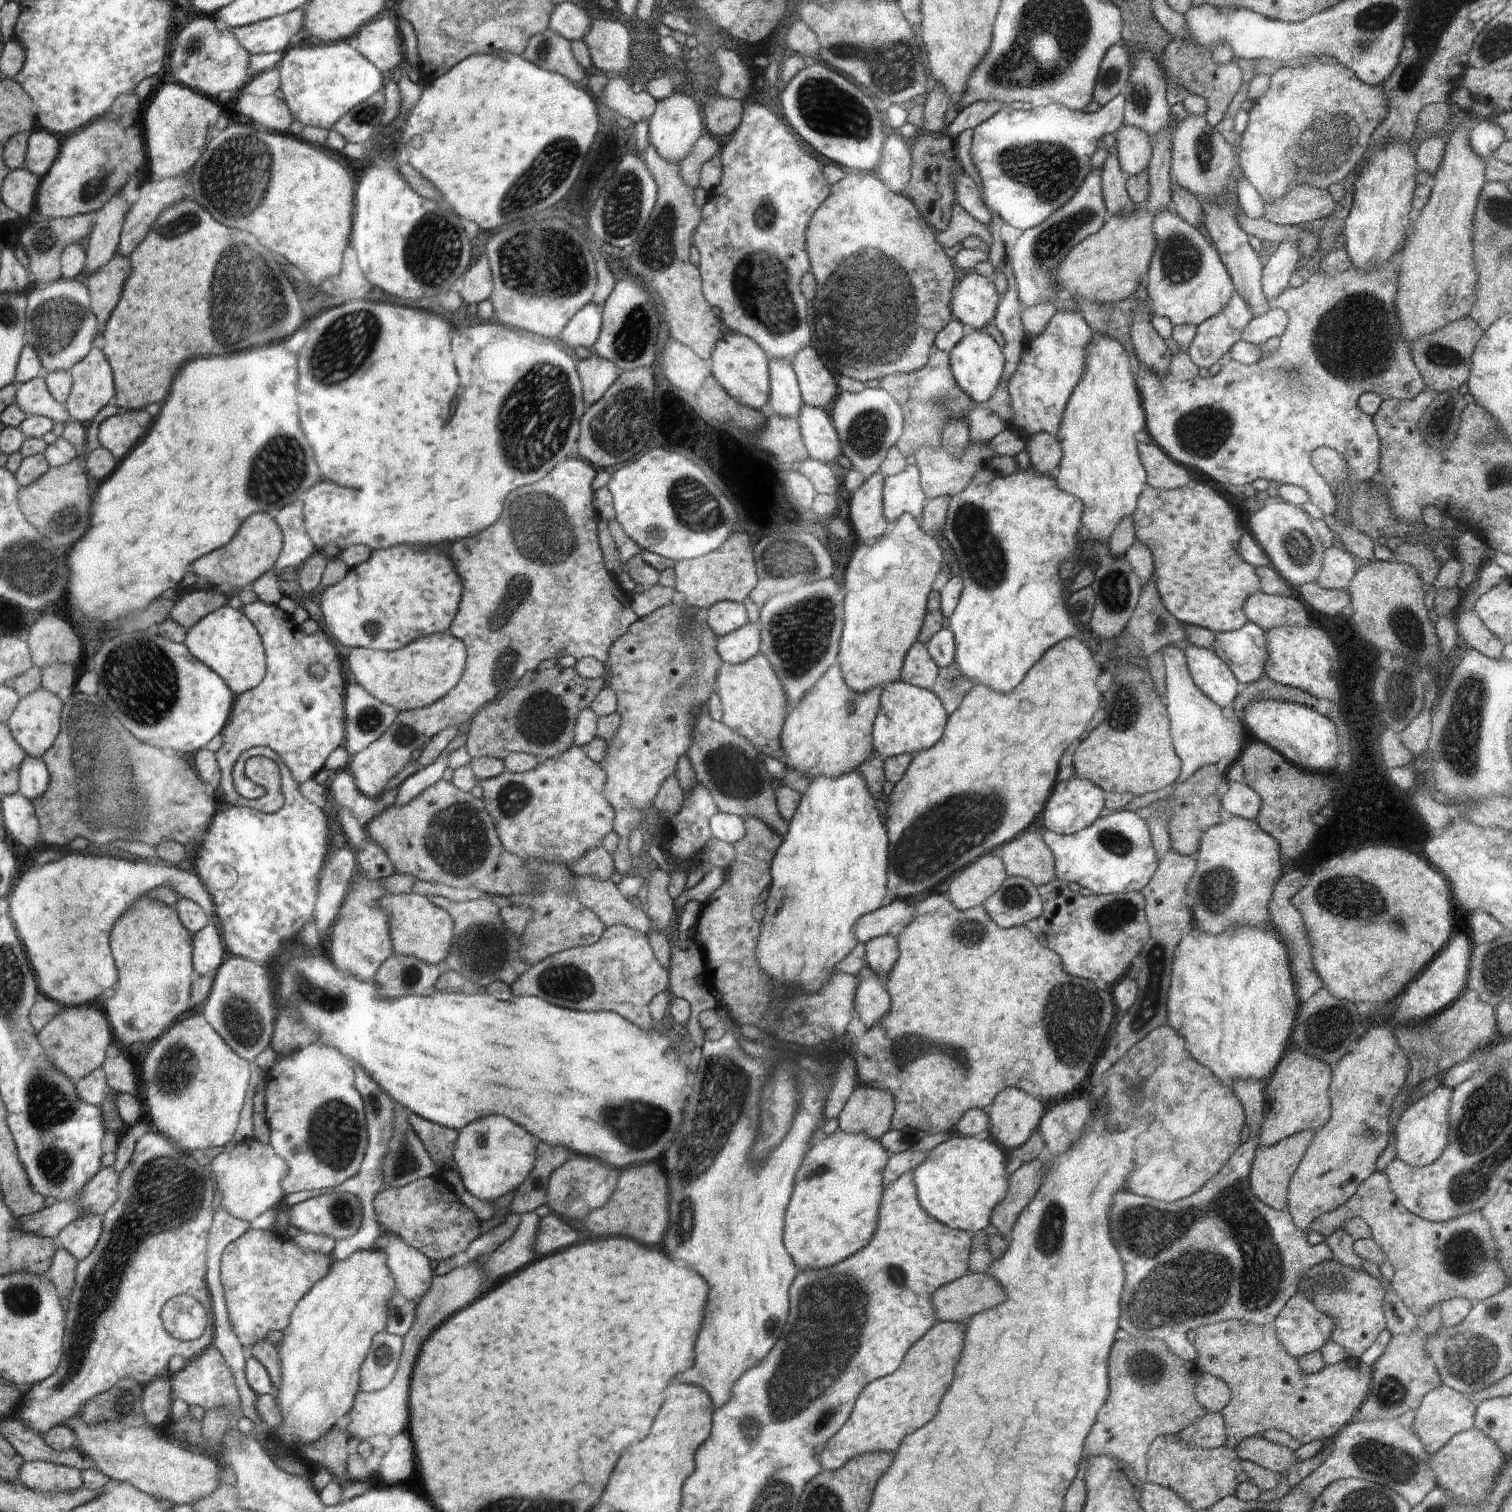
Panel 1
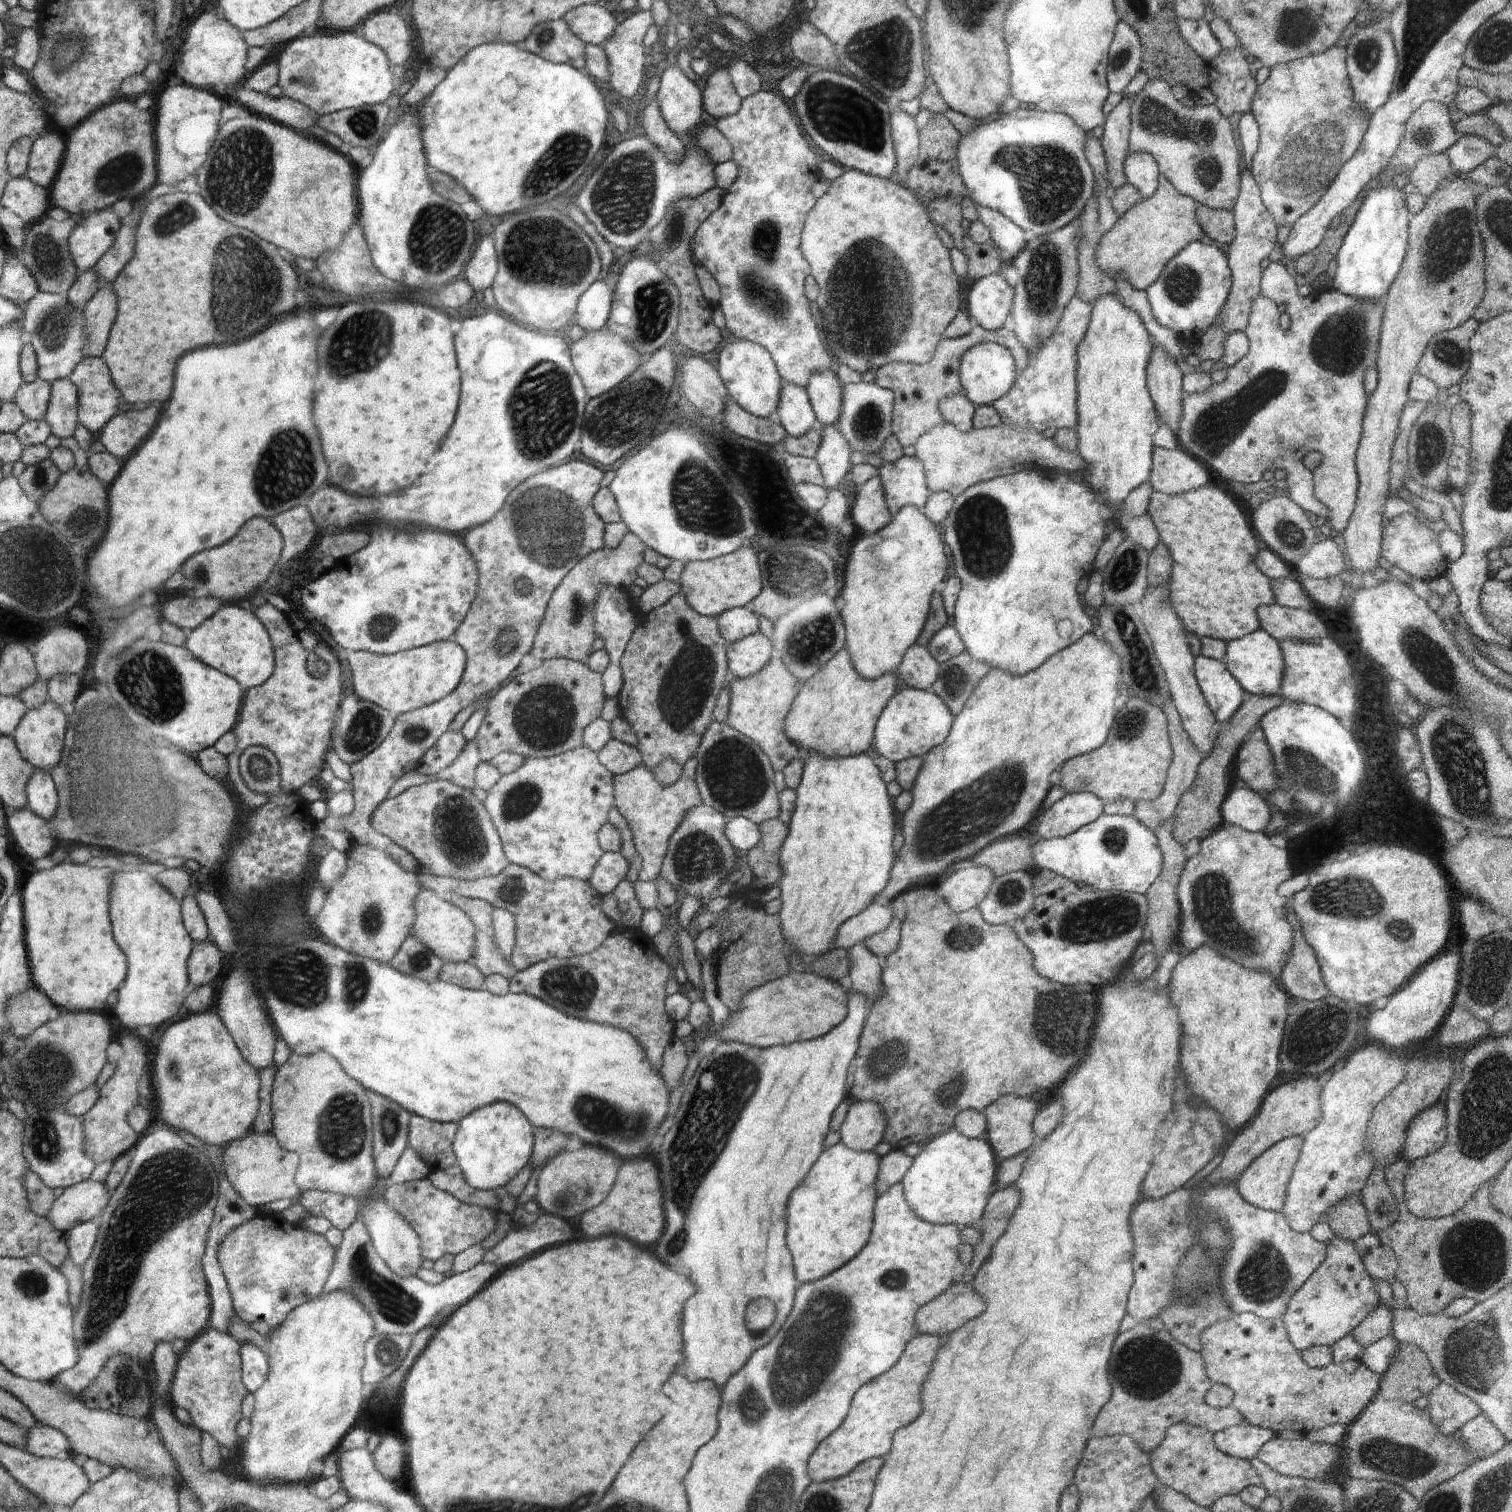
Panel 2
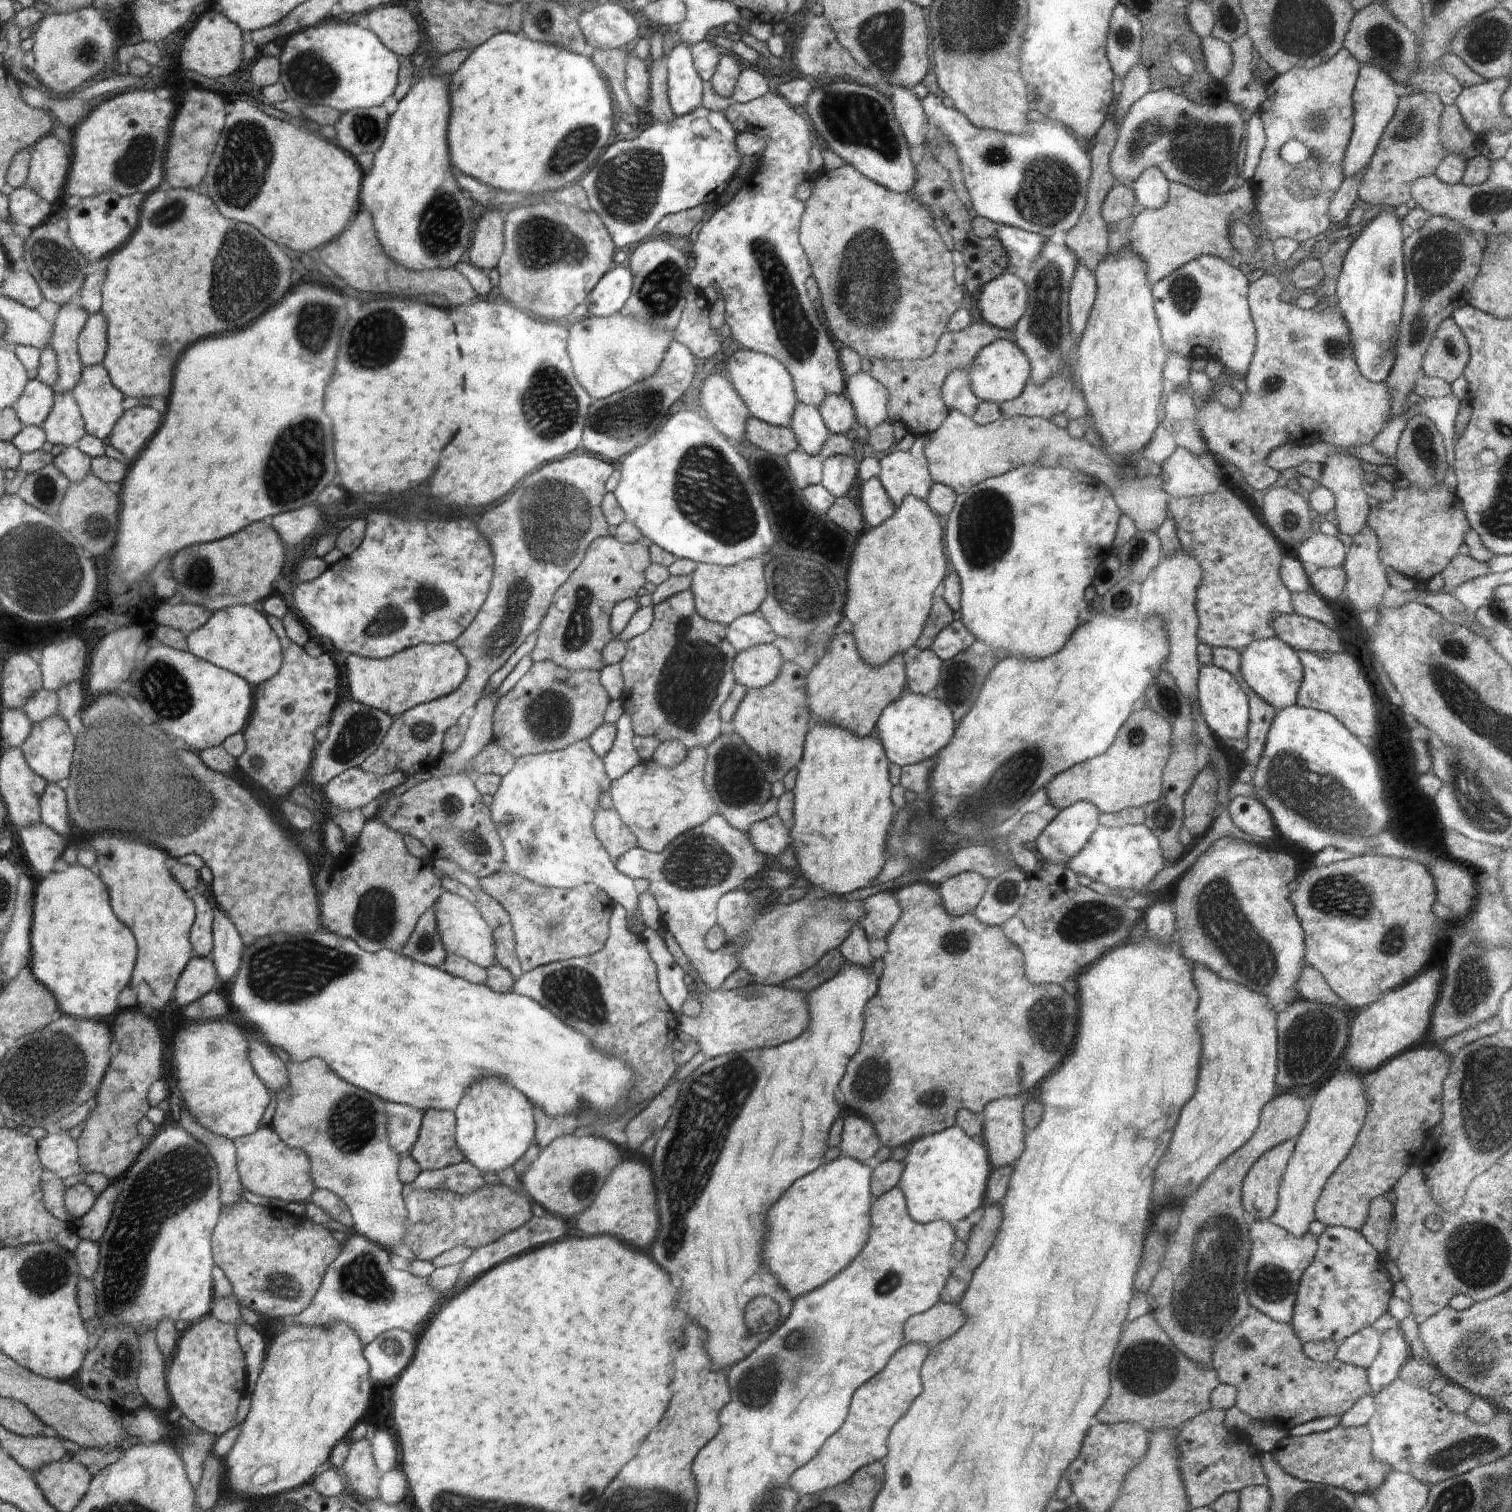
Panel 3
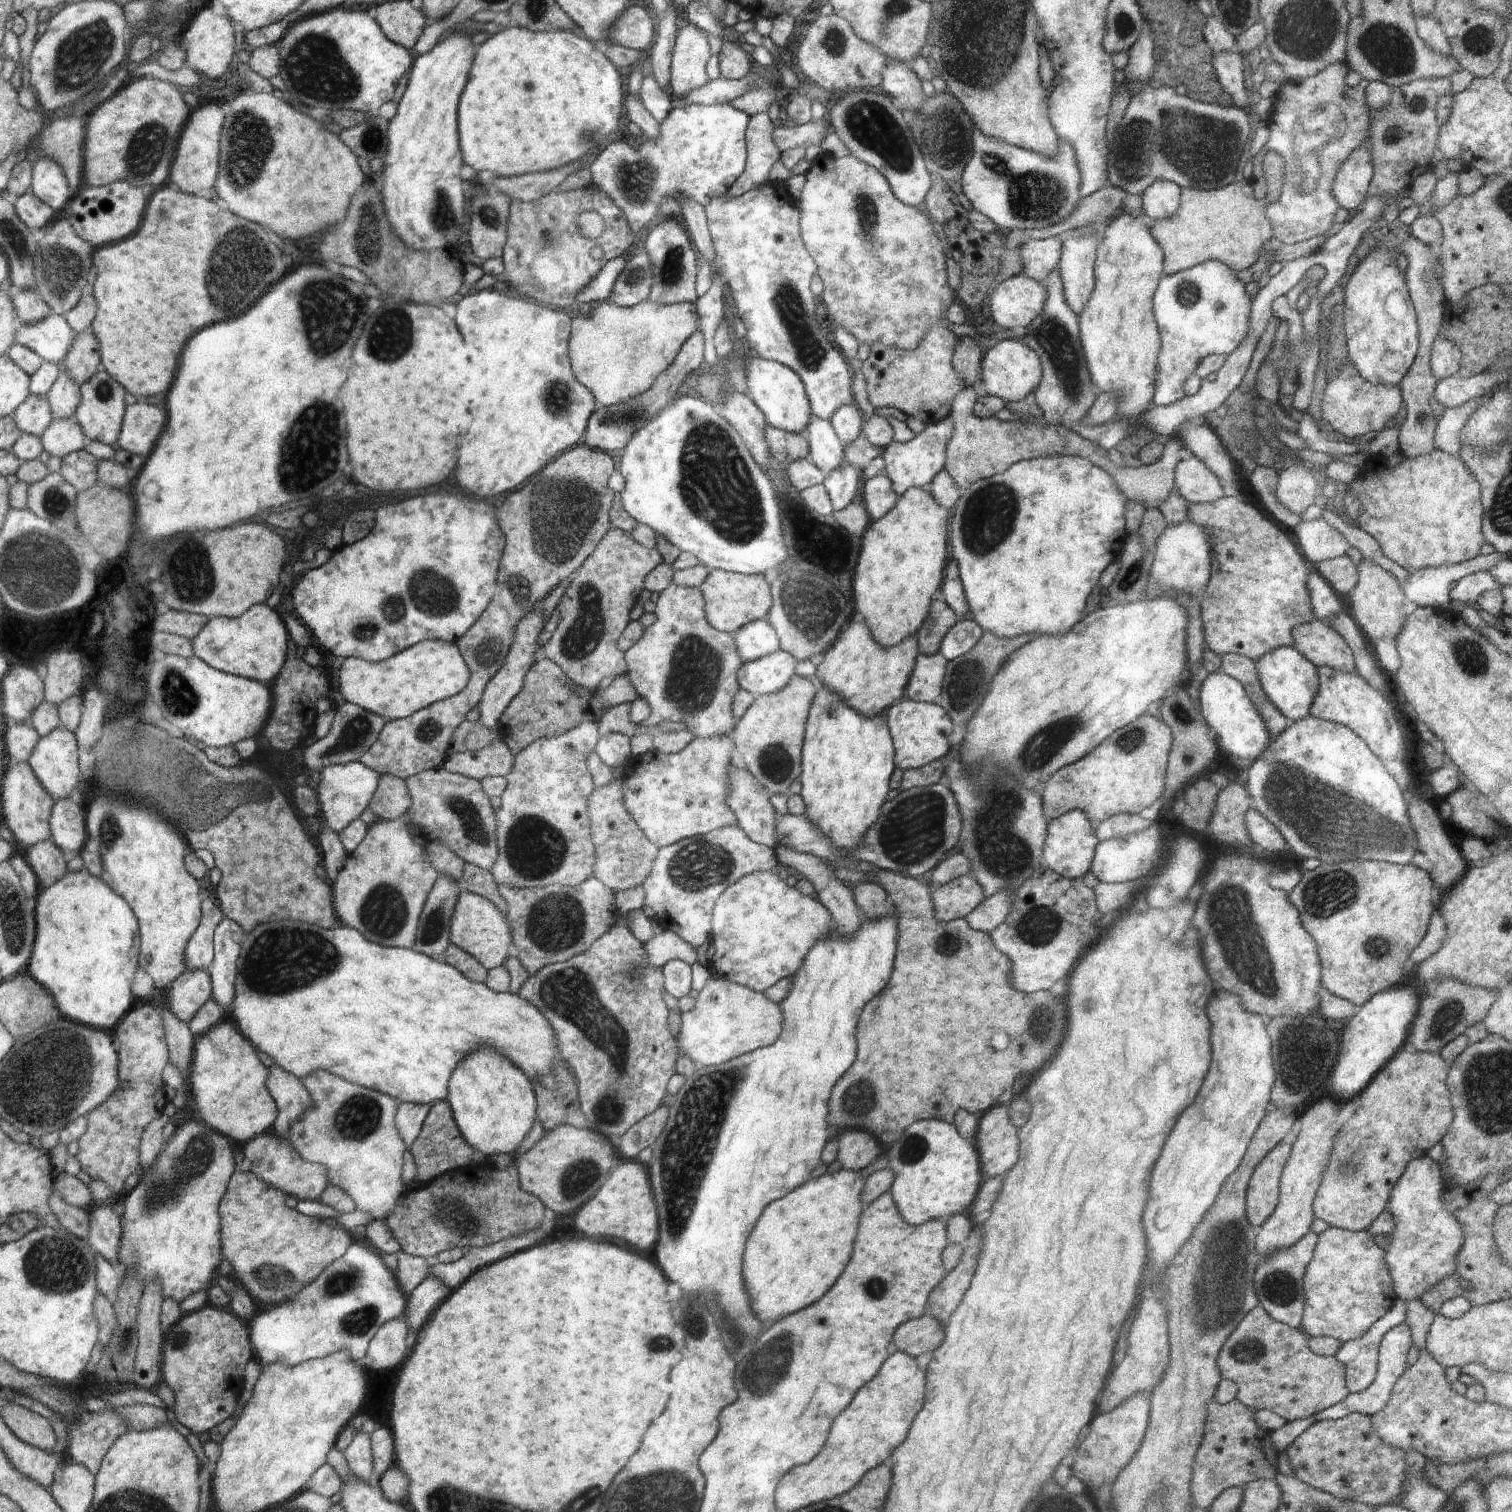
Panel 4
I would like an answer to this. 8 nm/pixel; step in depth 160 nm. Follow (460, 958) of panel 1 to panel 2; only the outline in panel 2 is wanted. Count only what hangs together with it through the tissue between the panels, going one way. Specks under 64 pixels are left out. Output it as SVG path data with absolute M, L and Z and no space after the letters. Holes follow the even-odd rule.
M445 892L442 898L464 910L474 922L476 928L476 956L474 963L484 976L498 973L510 980L521 971L512 964L512 959L500 956L500 949L495 943L495 905L482 899L460 896L455 892Z

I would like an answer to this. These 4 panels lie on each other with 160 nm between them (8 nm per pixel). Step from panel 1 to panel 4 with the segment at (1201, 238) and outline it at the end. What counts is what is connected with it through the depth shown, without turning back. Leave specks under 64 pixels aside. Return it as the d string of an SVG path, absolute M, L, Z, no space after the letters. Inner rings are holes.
M1217 260L1160 277L1153 296L1153 311L1160 333L1159 375L1154 405L1171 405L1185 396L1183 382L1204 357L1228 356L1250 330L1252 299L1232 269Z

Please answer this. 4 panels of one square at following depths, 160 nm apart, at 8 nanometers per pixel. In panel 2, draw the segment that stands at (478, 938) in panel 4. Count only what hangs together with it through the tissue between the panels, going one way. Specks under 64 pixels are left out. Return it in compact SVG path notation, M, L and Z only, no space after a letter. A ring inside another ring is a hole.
M422 890L415 900L416 920L409 934L418 937L443 962L464 962L476 956L476 928L471 918L460 907L444 900L431 890Z

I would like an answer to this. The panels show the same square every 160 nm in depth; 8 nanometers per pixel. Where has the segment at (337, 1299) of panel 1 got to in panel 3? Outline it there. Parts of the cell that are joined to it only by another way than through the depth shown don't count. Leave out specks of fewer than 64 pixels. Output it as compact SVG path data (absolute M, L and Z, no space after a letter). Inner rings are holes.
M346 1321L328 1327L283 1324L270 1344L263 1370L250 1394L251 1405L240 1426L240 1434L225 1456L232 1487L237 1494L250 1498L280 1495L306 1484L316 1468L331 1458L342 1436L361 1421L370 1400L369 1362L366 1362L359 1333Z

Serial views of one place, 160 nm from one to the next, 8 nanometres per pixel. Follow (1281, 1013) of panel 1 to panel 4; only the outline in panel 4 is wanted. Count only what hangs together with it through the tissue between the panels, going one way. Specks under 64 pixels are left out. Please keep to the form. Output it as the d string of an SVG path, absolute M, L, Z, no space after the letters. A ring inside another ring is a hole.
M1218 990L1210 998L1206 1004L1206 1014L1212 1022L1212 1062L1196 1102L1176 1120L1176 1128L1168 1136L1150 1178L1144 1228L1152 1264L1146 1264L1142 1272L1144 1282L1138 1296L1147 1294L1143 1292L1144 1288L1149 1293L1155 1276L1171 1263L1175 1254L1191 1238L1204 1213L1215 1203L1222 1183L1240 1166L1270 1104L1274 1068L1266 1019L1246 1012L1240 996L1226 990Z

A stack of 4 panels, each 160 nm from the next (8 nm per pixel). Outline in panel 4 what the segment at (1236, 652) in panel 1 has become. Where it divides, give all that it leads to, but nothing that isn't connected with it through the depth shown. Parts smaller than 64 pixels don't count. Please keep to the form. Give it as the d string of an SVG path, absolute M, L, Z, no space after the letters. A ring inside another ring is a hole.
M1293 646L1275 648L1266 655L1262 655L1256 664L1260 684L1266 696L1286 717L1288 727L1300 718L1310 715L1309 708L1319 687L1319 676L1315 664L1302 656Z

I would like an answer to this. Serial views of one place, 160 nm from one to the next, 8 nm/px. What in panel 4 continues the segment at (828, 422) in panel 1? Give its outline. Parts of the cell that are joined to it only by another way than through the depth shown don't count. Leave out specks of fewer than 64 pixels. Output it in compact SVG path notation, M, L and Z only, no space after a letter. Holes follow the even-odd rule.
M842 459L838 468L832 469L823 482L833 510L838 512L849 505L854 500L858 487L862 483L862 474L852 467L848 461Z

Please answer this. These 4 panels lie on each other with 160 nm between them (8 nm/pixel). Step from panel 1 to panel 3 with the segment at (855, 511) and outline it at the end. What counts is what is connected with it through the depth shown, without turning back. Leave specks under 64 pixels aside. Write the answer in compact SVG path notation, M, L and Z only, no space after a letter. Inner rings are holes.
M878 477L861 482L860 487L859 506L865 527L878 527L898 510Z

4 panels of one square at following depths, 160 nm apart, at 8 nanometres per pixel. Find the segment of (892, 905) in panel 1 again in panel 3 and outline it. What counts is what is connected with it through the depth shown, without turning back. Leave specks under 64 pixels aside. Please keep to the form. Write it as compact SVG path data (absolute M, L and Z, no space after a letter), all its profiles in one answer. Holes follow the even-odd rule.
M736 889L727 892L724 900L720 900L720 926L725 932L726 944L735 944L739 966L745 968L753 976L754 983L761 985L782 985L796 975L814 967L824 955L839 946L851 934L851 930L865 917L866 909L863 900L845 900L839 896L814 895L792 901L790 904L770 906L770 910L762 912L758 918L758 902L746 890Z

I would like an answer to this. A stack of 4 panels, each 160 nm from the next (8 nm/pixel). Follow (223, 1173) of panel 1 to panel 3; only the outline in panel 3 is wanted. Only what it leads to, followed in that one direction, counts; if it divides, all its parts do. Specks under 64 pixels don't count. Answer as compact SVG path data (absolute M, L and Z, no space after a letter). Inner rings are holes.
M259 1127L251 1135L233 1140L237 1152L237 1169L243 1188L252 1192L286 1200L288 1203L306 1204L315 1188L310 1176L310 1158L302 1149L295 1149L284 1142L270 1127Z

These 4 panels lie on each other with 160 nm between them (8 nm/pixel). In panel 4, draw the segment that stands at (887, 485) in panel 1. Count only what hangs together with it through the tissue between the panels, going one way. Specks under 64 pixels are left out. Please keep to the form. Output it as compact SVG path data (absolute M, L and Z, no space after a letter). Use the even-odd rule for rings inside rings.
M948 415L939 423L926 425L926 428L906 443L892 441L882 452L885 462L884 474L890 478L897 496L904 494L910 487L927 488L934 476L942 471L946 464L946 448L954 434L954 418Z

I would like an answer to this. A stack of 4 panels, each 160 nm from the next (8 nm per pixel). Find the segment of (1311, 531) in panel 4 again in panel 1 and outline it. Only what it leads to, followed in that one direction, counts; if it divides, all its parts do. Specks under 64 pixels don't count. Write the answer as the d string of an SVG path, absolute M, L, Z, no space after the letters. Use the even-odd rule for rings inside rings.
M1332 546L1323 552L1321 571L1316 582L1325 589L1346 590L1356 571L1354 556Z

